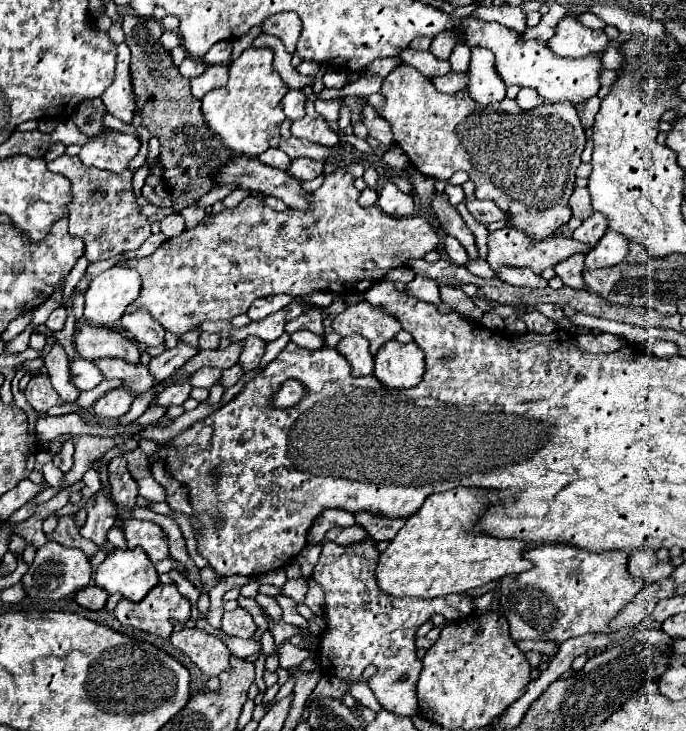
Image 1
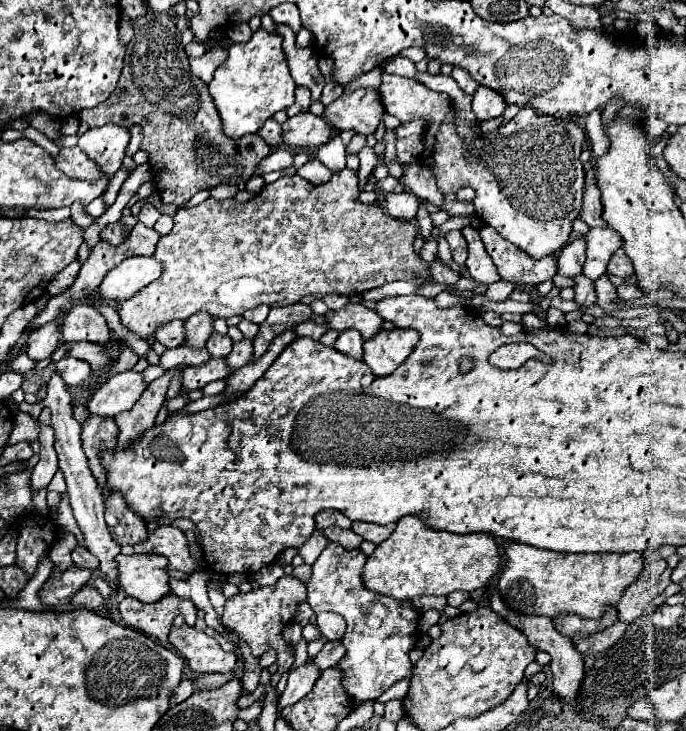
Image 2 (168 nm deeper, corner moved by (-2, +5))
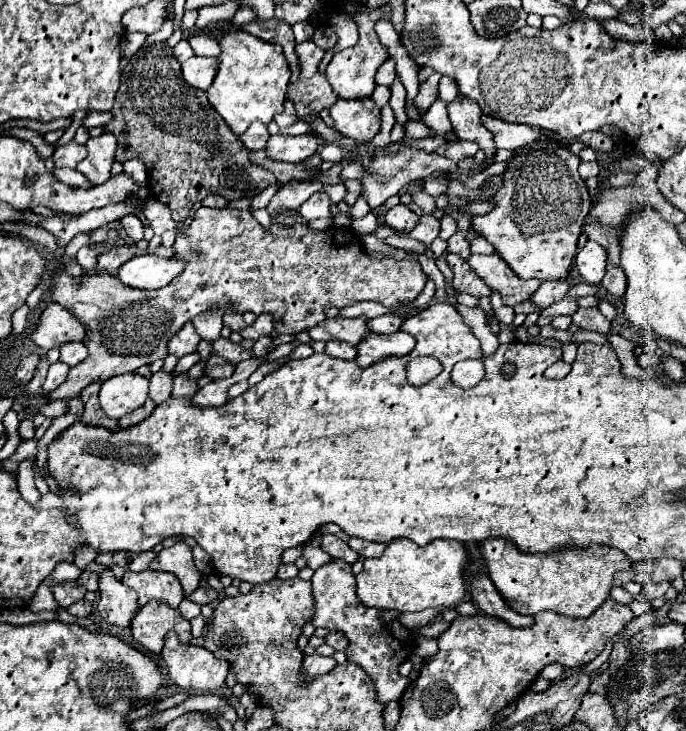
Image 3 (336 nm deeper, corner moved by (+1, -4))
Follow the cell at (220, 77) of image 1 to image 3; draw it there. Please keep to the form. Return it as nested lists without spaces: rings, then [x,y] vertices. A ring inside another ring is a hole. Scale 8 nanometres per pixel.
[[[191,57],[189,61],[185,61],[181,65],[183,79],[189,85],[193,85],[193,87],[203,91],[211,87],[211,81],[215,77],[213,73],[215,73],[215,61],[207,59],[207,57]]]

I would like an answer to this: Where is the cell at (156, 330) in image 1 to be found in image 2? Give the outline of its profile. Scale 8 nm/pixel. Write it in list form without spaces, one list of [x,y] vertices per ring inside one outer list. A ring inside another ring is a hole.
[[[172,320],[168,324],[160,324],[154,332],[154,340],[164,344],[166,348],[174,348],[182,344],[182,320]]]

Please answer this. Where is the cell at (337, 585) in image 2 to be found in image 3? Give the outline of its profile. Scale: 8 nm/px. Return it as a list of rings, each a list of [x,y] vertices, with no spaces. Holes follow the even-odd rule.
[[[329,561],[327,565],[319,567],[311,579],[313,583],[313,597],[315,597],[315,617],[313,623],[317,627],[327,627],[327,629],[341,629],[347,639],[347,657],[351,663],[357,663],[363,667],[363,671],[369,675],[369,679],[377,687],[377,697],[381,703],[389,701],[399,701],[407,685],[411,683],[409,677],[399,675],[399,665],[411,657],[415,641],[411,639],[411,631],[405,629],[399,621],[393,621],[385,625],[379,615],[379,609],[365,607],[355,591],[355,575],[351,567],[345,561]]]

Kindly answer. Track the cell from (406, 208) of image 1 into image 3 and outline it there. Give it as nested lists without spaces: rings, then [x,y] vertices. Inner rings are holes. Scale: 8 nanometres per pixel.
[[[397,205],[385,213],[385,223],[397,231],[399,229],[411,231],[419,223],[419,217],[407,205]]]

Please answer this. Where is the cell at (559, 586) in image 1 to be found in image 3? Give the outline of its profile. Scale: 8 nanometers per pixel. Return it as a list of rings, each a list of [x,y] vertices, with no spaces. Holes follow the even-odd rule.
[[[493,537],[479,543],[481,559],[487,567],[487,575],[505,597],[507,605],[523,615],[535,615],[539,611],[555,611],[565,617],[585,619],[589,617],[607,597],[615,585],[613,575],[619,569],[629,569],[631,561],[613,547],[589,545],[589,547],[567,547],[551,553],[521,553],[515,543]]]

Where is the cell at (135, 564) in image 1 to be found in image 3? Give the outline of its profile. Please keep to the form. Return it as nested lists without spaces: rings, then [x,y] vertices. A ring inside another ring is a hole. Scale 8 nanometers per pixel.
[[[127,571],[121,581],[123,585],[137,591],[141,607],[151,599],[165,601],[171,607],[177,607],[185,597],[185,593],[181,593],[181,583],[177,581],[177,577],[165,571],[143,571],[143,573]]]

